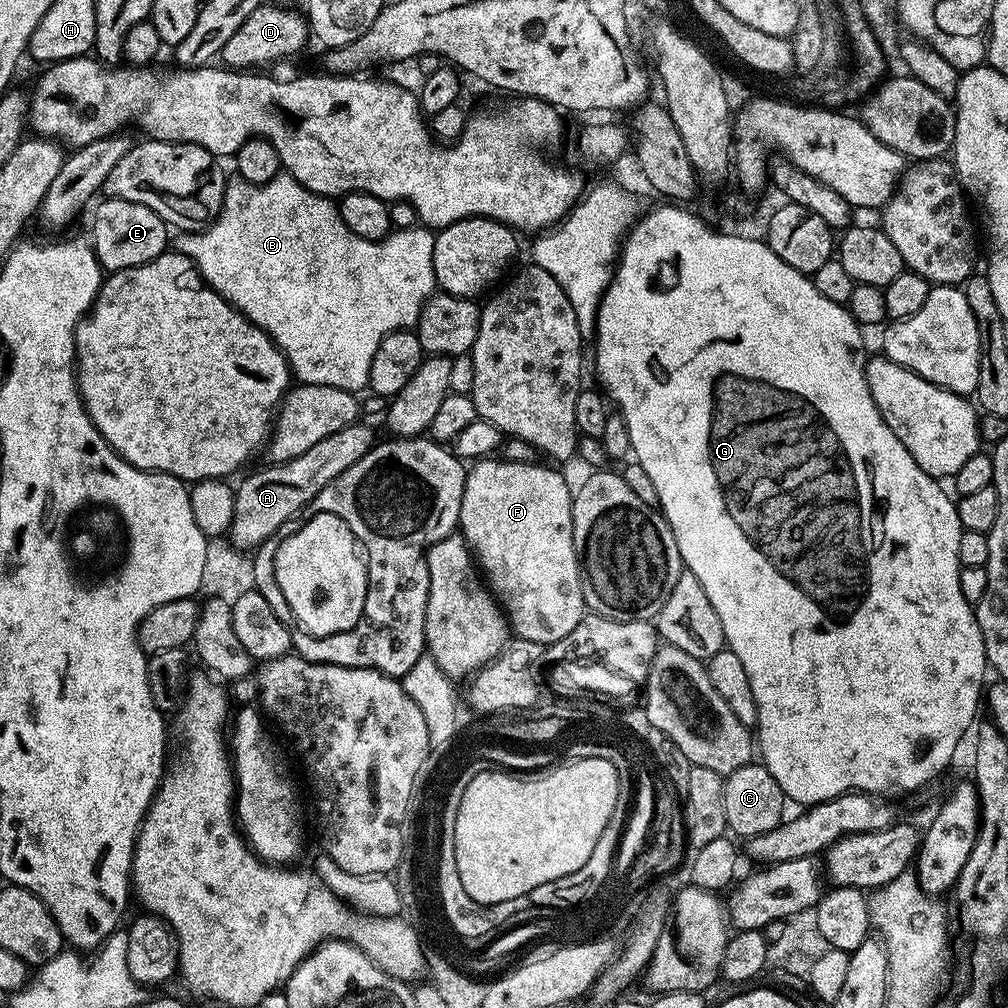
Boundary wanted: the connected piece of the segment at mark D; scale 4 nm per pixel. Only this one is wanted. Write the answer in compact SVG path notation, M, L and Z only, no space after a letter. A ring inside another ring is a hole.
M262 2L254 14L250 14L250 18L246 18L246 22L234 30L226 46L222 46L219 59L233 70L256 70L259 64L276 64L302 51L307 40L310 40L310 29L307 19L301 13L299 16L292 8Z

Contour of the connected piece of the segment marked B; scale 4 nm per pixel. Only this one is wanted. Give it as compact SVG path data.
M281 174L270 178L270 182L265 184L251 184L239 178L232 178L224 185L224 201L216 219L202 232L185 232L177 235L177 240L176 237L174 240L174 248L175 251L194 262L205 284L211 286L222 298L226 298L226 302L234 305L247 320L254 322L254 326L261 328L279 346L280 353L288 359L291 375L299 383L334 386L338 390L360 394L368 388L370 362L374 362L374 354L378 354L378 346L382 346L382 338L386 338L392 332L415 329L420 322L424 303L438 288L433 265L435 235L427 227L415 227L404 228L401 232L393 230L381 240L358 238L358 234L354 234L354 230L350 230L350 226L342 222L340 209L335 199L311 192L293 176Z

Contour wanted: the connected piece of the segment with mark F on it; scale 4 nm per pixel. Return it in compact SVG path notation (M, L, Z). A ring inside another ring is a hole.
M483 458L477 459L475 463L467 469L464 478L464 493L462 494L462 506L460 507L460 522L458 525L459 535L464 537L468 547L486 581L491 593L496 597L499 605L504 610L504 615L508 618L508 627L521 640L529 640L541 646L547 646L564 640L574 626L586 614L586 605L580 578L582 575L582 565L574 554L574 538L572 537L572 497L573 489L568 489L568 484L564 481L564 476L560 472L555 472L552 468L543 468L540 462L533 464L519 464L517 461L508 461L503 458Z

